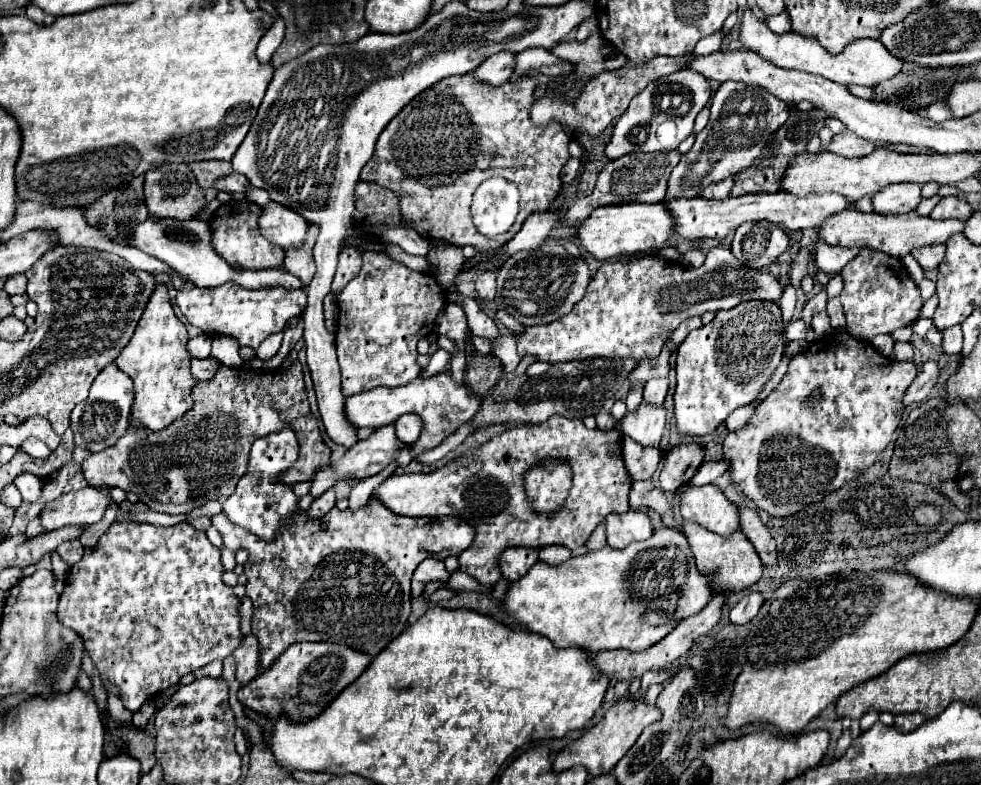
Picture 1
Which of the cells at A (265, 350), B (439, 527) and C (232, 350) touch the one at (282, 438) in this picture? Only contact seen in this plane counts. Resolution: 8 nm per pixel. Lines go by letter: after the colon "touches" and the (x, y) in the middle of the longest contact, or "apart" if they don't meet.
A: apart
B: touches (253, 532)
C: apart

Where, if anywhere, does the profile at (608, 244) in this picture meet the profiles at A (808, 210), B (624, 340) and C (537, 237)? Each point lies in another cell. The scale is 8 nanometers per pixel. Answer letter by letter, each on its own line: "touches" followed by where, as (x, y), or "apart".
A: touches (670, 216)
B: touches (614, 259)
C: apart

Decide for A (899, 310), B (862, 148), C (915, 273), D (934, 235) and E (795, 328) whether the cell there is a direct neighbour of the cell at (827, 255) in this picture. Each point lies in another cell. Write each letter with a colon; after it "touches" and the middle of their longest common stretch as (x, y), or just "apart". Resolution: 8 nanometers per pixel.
A: touches (851, 260)
B: apart
C: apart
D: touches (837, 246)
E: apart

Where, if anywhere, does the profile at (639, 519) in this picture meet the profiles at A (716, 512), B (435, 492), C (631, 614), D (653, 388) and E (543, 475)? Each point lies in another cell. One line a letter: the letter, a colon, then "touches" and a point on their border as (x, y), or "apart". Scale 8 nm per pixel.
A: apart
B: touches (615, 513)
C: touches (631, 542)
D: apart
E: apart

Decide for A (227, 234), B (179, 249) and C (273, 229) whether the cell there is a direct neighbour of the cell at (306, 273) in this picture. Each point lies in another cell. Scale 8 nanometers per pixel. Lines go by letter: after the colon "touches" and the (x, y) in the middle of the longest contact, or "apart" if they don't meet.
A: touches (283, 258)
B: touches (295, 275)
C: touches (302, 241)

